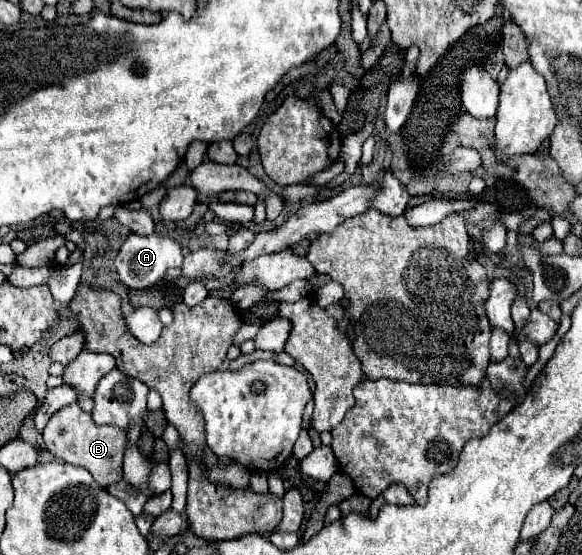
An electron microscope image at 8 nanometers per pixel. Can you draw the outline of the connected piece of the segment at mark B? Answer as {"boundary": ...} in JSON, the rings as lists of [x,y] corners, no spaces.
{"boundary":[[[72,402],[60,408],[56,414],[52,414],[42,436],[44,436],[46,450],[50,450],[62,462],[86,468],[98,486],[106,488],[108,484],[122,480],[122,456],[126,446],[126,432],[120,430],[118,426],[94,424],[90,414],[84,412],[78,406],[78,402]]]}

